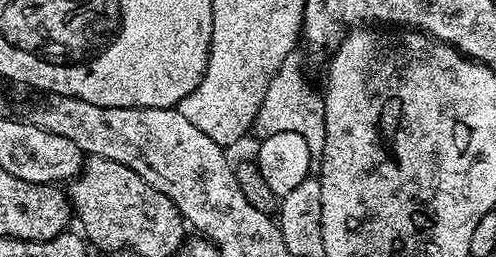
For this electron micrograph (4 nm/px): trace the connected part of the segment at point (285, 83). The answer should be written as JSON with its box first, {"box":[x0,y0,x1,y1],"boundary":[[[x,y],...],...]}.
{"box":[252,60,326,164],"boundary":[[[293,60],[286,61],[272,78],[265,92],[262,104],[258,108],[258,114],[252,124],[252,131],[256,133],[258,139],[265,139],[271,134],[293,133],[303,136],[303,142],[307,144],[308,150],[311,151],[311,160],[314,164],[320,163],[322,150],[326,145],[326,120],[325,120],[325,102],[324,97],[311,88],[304,74]]]}

